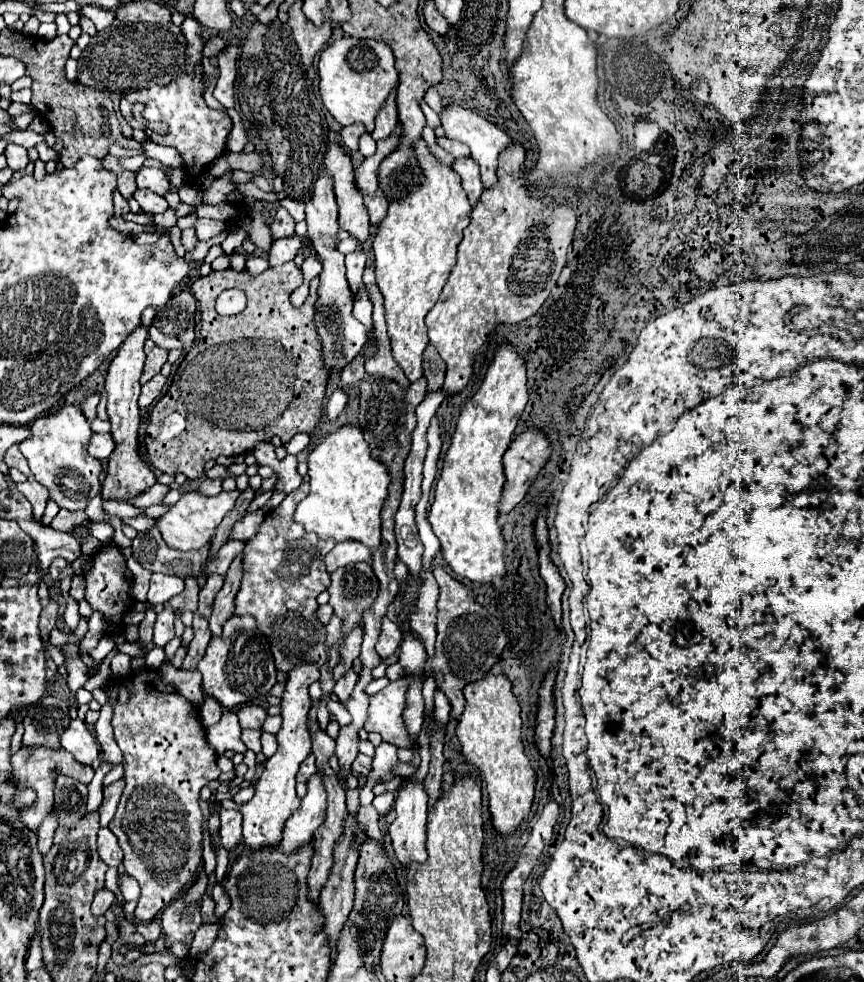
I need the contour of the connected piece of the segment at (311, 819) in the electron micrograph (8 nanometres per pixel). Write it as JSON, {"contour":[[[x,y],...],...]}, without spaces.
{"contour":[[[315,774],[307,784],[307,796],[301,800],[301,808],[285,822],[281,850],[295,854],[303,846],[313,842],[315,830],[327,818],[327,796],[321,784],[321,774]]]}

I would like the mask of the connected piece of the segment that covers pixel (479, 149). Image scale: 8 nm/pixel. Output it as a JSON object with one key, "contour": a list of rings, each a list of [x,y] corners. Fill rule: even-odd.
{"contour":[[[451,104],[449,108],[443,110],[441,114],[441,122],[443,122],[443,130],[445,130],[445,136],[451,138],[451,140],[459,140],[463,144],[469,146],[471,150],[471,158],[475,158],[475,162],[479,164],[481,168],[481,180],[483,180],[483,186],[485,188],[491,188],[497,184],[497,160],[499,160],[499,154],[511,146],[511,138],[499,130],[497,126],[493,126],[489,120],[485,120],[483,116],[475,114],[473,110],[467,110],[463,106],[457,106],[457,104]]]}

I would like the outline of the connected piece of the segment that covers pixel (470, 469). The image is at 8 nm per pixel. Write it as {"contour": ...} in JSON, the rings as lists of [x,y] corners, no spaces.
{"contour":[[[503,344],[495,352],[481,388],[461,410],[457,432],[453,434],[435,488],[429,522],[441,542],[443,558],[457,576],[475,584],[491,584],[495,578],[507,576],[505,538],[503,526],[499,524],[499,502],[505,486],[503,454],[513,442],[513,432],[527,400],[525,362]]]}

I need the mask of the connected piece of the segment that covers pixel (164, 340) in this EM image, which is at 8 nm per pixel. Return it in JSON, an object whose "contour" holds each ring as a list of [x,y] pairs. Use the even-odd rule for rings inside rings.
{"contour":[[[189,290],[171,296],[163,308],[157,308],[149,326],[149,338],[165,350],[189,350],[195,340],[195,304],[197,300]]]}

